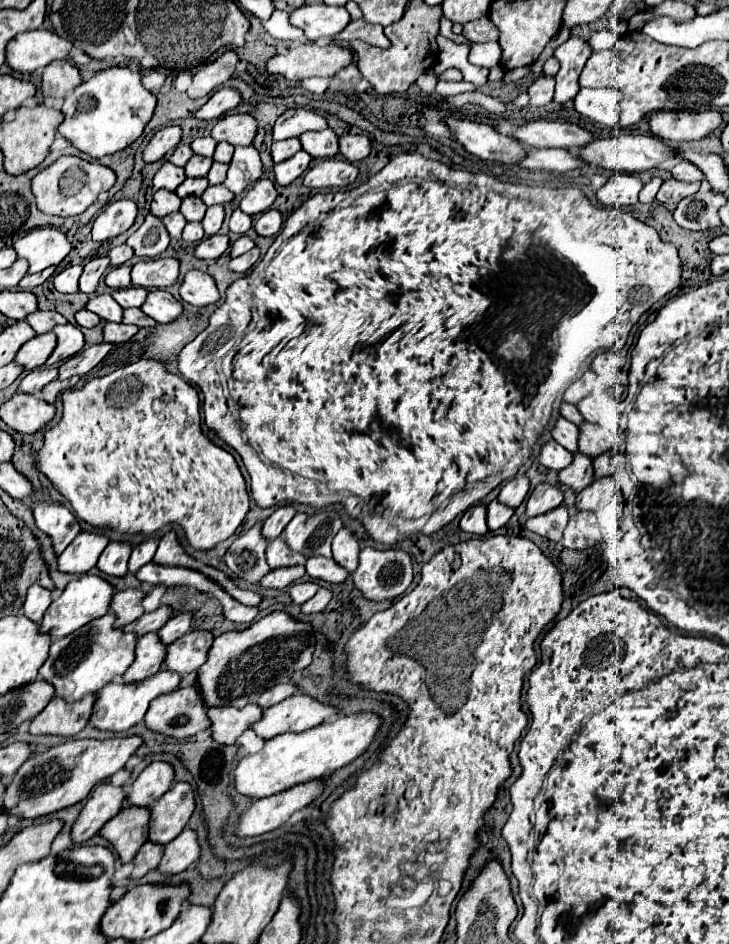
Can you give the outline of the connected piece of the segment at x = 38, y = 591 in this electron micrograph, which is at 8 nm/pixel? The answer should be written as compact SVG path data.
M34 585L30 587L28 591L28 597L26 597L26 603L24 603L24 615L36 623L42 621L46 609L50 607L52 603L52 597L50 597L50 591L40 587L40 585Z

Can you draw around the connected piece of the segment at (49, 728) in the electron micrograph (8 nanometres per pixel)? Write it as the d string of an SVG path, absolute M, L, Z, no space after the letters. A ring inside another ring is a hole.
M90 693L84 699L76 703L66 703L64 699L54 697L40 715L36 715L30 723L30 733L52 733L52 735L64 735L72 737L78 731L82 731L90 721L90 711L94 707L96 695Z

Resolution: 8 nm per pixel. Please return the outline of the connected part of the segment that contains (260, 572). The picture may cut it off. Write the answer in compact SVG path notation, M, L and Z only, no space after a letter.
M258 521L252 529L234 539L224 555L224 561L238 579L258 583L270 571L264 557L266 545L268 539L262 535L262 521Z

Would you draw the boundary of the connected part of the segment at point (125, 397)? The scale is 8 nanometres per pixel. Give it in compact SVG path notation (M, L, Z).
M140 359L124 365L104 377L88 381L82 389L64 391L62 399L62 419L46 431L46 441L36 461L40 471L72 503L78 519L96 527L114 527L126 533L146 535L168 523L180 523L188 543L196 549L210 549L238 529L250 505L238 463L202 431L196 389L182 377L170 373L162 361Z

